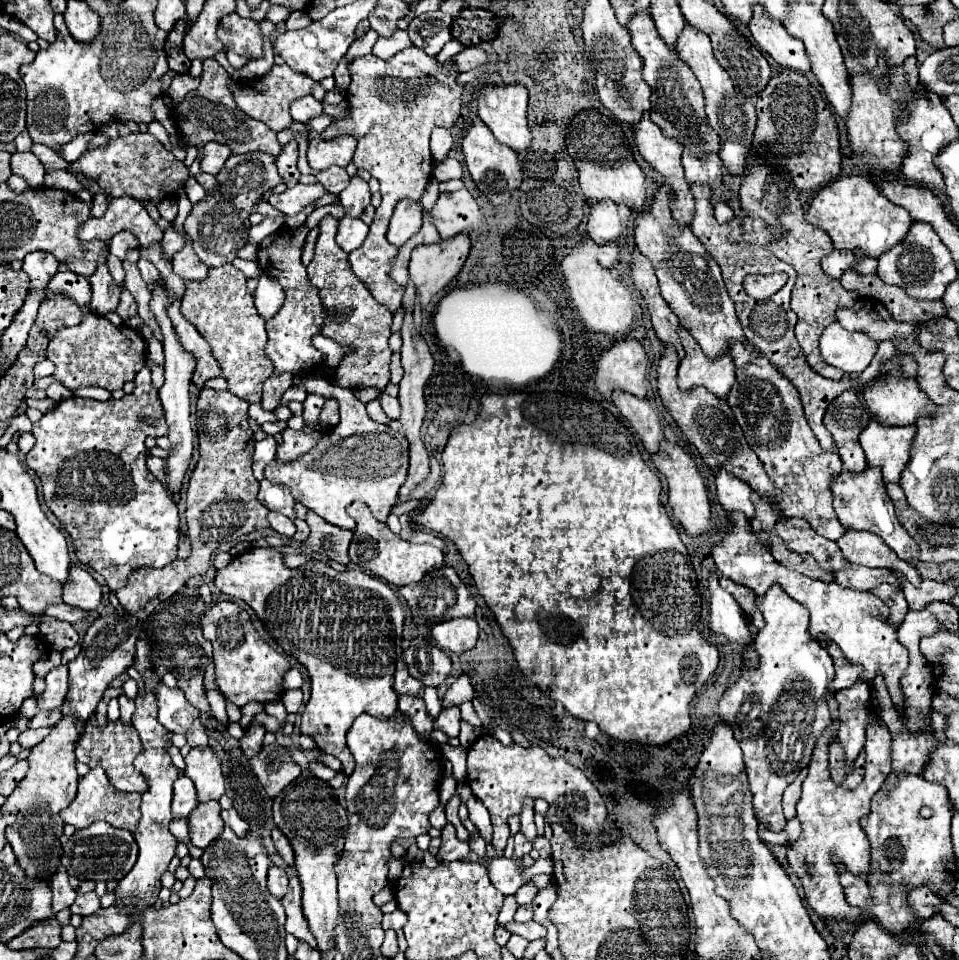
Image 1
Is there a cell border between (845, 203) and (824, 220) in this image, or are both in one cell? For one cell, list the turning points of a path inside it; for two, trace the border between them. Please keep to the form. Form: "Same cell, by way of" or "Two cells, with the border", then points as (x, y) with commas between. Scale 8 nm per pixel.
Same cell, by way of (834, 213)

